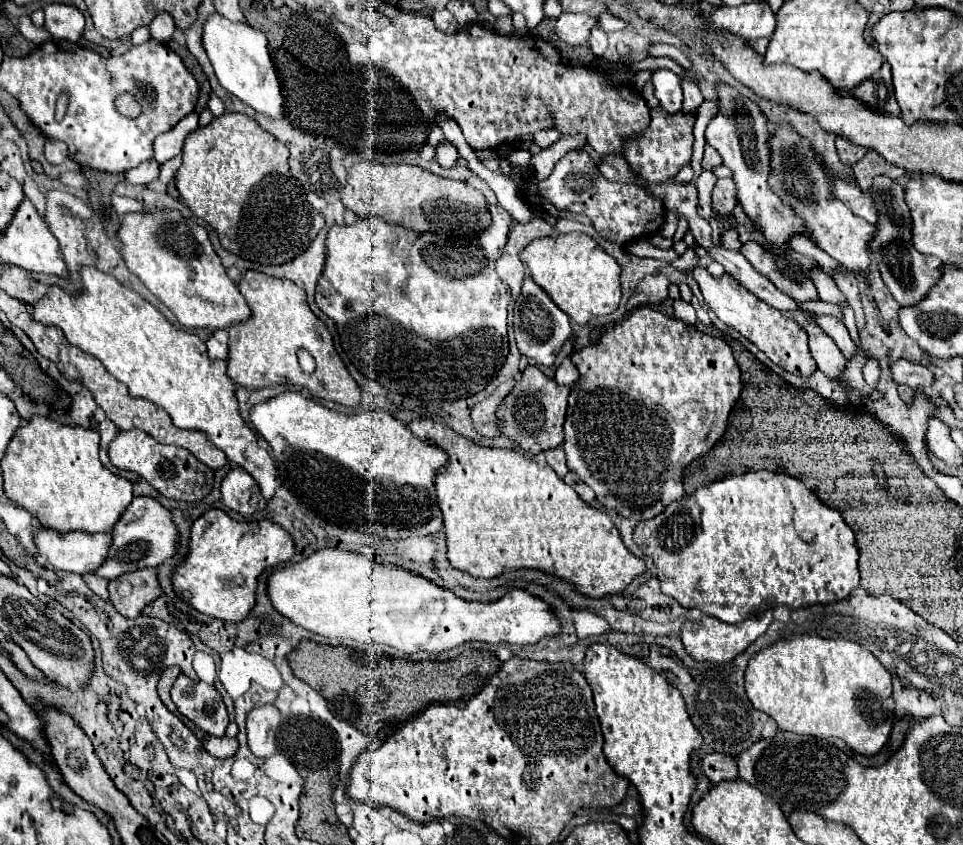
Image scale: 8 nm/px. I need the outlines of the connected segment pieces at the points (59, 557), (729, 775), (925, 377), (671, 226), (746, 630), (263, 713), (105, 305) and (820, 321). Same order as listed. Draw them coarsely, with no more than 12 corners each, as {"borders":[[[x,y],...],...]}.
{"borders":[[[31,521],[33,543],[55,569],[93,573],[109,533],[49,531]],[[725,753],[701,757],[701,771],[713,785],[737,779],[737,763]],[[905,359],[895,361],[891,379],[915,391],[931,387],[933,373]],[[666,214],[660,235],[672,239],[678,225],[678,217]],[[773,611],[743,623],[701,615],[681,627],[697,661],[729,663],[773,621]],[[261,705],[247,715],[249,749],[257,757],[277,753],[281,713]],[[109,273],[51,287],[33,319],[95,355],[243,467],[275,463],[237,409],[227,363]],[[831,315],[811,319],[837,343],[845,359],[857,353],[847,327]]]}

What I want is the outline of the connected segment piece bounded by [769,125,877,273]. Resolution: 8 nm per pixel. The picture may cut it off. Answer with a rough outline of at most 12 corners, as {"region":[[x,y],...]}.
{"region":[[769,141],[769,185],[847,271],[867,273],[877,225],[829,193],[811,141]]}

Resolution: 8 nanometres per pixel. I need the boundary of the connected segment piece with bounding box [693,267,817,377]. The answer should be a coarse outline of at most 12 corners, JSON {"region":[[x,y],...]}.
{"region":[[693,277],[705,303],[773,363],[817,369],[807,331],[735,277]]}

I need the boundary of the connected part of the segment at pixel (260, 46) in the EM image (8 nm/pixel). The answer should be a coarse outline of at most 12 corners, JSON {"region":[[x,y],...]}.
{"region":[[215,13],[201,39],[223,89],[281,117],[267,39]]}

